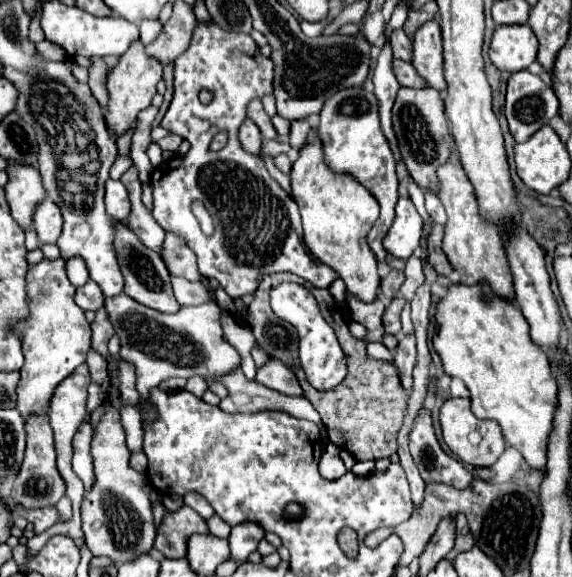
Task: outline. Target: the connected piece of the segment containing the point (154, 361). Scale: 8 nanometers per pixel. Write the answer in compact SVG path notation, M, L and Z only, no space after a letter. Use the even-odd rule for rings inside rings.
M119 294L105 298L105 310L121 340L121 358L133 362L137 370L137 392L141 394L139 408L145 408L145 394L157 384L173 376L203 376L207 380L227 374L241 364L237 350L223 338L219 324L221 308L215 300L201 306L183 306L177 314L163 314L147 308L133 298Z

